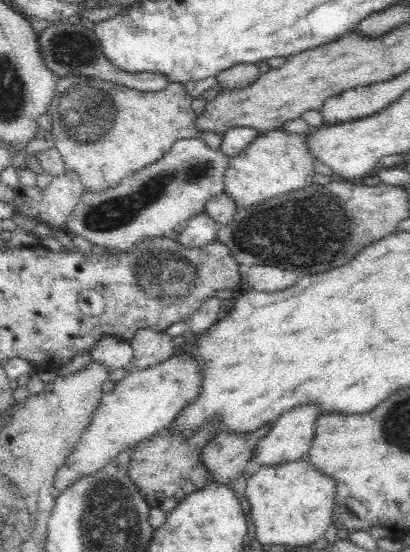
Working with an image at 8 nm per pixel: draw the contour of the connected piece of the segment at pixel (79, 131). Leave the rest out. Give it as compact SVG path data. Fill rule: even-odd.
M70 74L59 77L55 88L55 97L48 108L48 114L53 117L54 146L61 153L65 170L79 174L87 191L99 192L114 187L129 173L158 161L174 142L198 134L198 126L195 126L198 115L193 111L193 98L187 94L183 83L170 82L167 88L155 92L140 91L99 77Z

